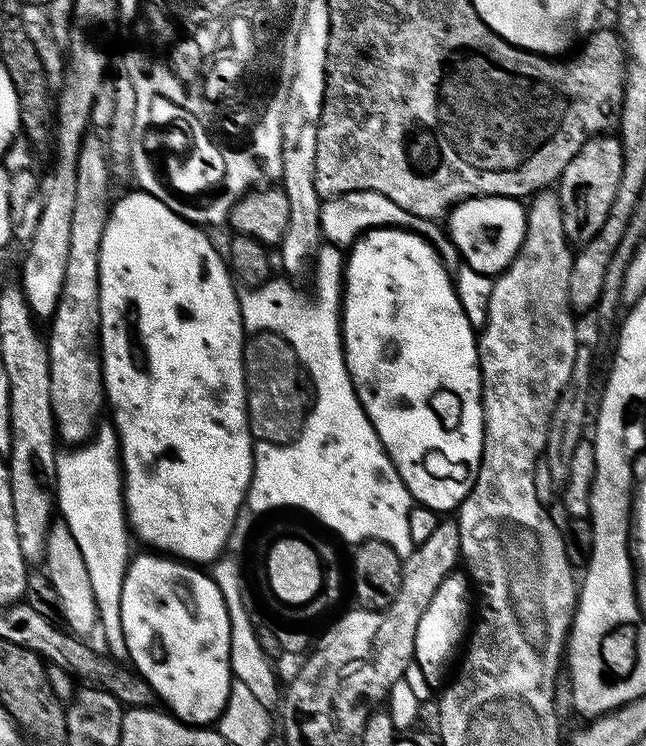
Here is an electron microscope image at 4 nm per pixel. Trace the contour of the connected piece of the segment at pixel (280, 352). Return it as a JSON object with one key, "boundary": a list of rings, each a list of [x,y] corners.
{"boundary":[[[257,332],[249,335],[244,341],[244,391],[248,393],[248,428],[252,432],[253,441],[264,446],[291,444],[302,430],[306,415],[306,396],[300,389],[302,368],[294,362],[294,353],[280,336],[272,332]]]}

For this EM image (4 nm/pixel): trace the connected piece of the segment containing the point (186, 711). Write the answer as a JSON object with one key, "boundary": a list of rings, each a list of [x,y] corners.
{"boundary":[[[164,554],[148,555],[152,556],[133,555],[124,572],[119,605],[124,652],[132,659],[131,667],[144,677],[153,693],[168,703],[166,708],[171,715],[193,726],[211,725],[224,712],[234,679],[230,666],[230,618],[224,592],[218,590],[207,571],[191,563]]]}

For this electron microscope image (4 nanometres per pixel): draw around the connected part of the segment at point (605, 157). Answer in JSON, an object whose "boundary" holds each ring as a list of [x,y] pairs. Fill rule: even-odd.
{"boundary":[[[612,134],[591,136],[582,146],[582,150],[578,150],[574,158],[570,158],[558,181],[560,213],[564,219],[564,233],[568,236],[569,244],[586,245],[602,230],[622,181],[623,160],[623,146]]]}

